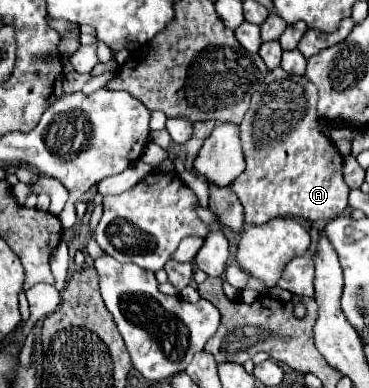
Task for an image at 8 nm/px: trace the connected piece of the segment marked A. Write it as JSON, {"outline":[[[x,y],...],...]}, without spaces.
{"outline":[[[283,68],[271,70],[259,90],[251,98],[251,106],[243,118],[241,142],[247,168],[231,182],[231,190],[239,196],[245,208],[245,224],[265,224],[275,216],[299,216],[305,220],[331,220],[347,210],[349,186],[343,182],[343,158],[325,134],[319,132],[319,118],[315,114],[315,86],[305,76],[287,74]]]}

